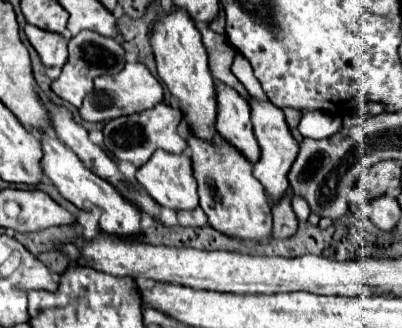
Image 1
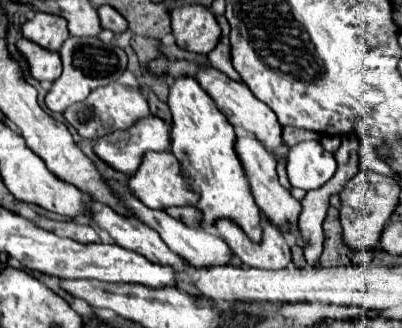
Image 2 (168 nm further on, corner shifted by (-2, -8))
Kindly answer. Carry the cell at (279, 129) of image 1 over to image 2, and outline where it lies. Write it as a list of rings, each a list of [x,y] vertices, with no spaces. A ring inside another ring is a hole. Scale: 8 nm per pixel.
[[[158,58],[154,62],[148,64],[152,72],[156,74],[170,74],[170,76],[194,76],[202,88],[212,96],[212,100],[216,102],[216,106],[222,110],[222,114],[228,118],[228,122],[236,128],[242,128],[246,132],[252,132],[272,154],[276,160],[286,160],[288,158],[288,146],[282,140],[282,126],[278,122],[278,116],[272,112],[270,106],[266,106],[262,100],[256,100],[256,96],[250,92],[250,88],[242,82],[234,82],[230,80],[226,74],[218,72],[216,68],[202,68],[194,62],[186,62],[186,60],[168,60],[168,58]]]

